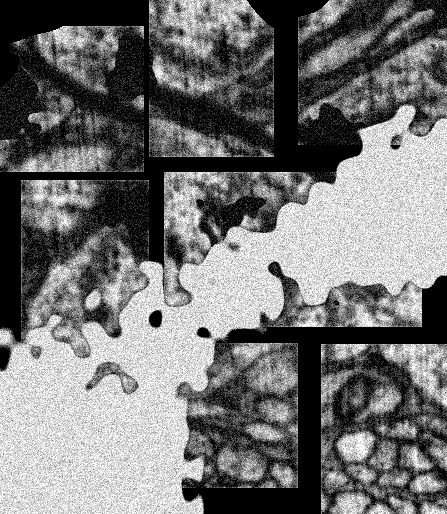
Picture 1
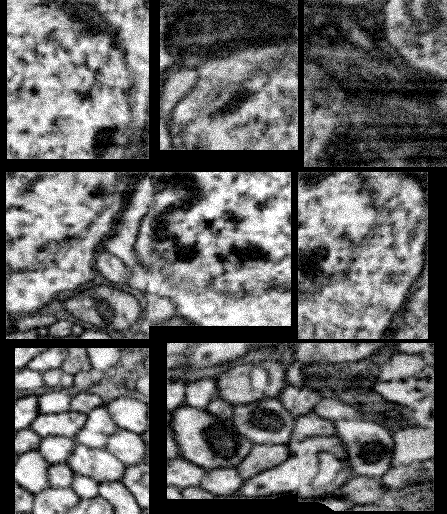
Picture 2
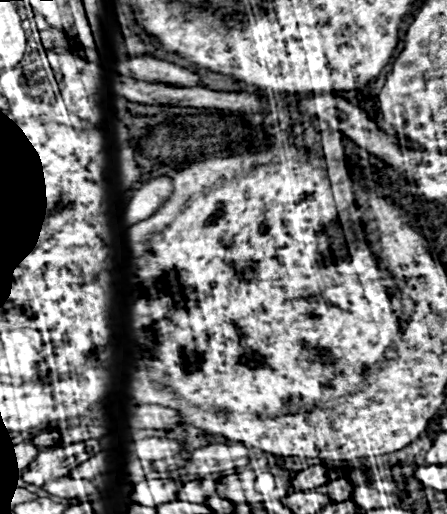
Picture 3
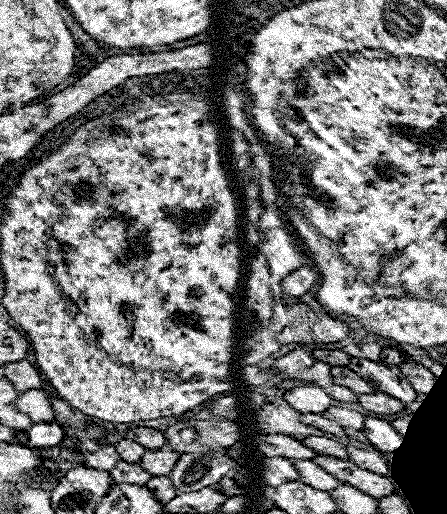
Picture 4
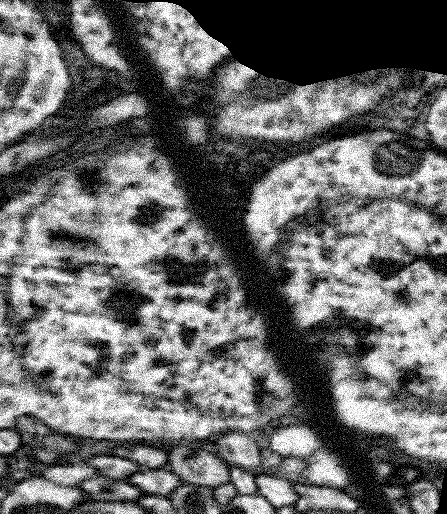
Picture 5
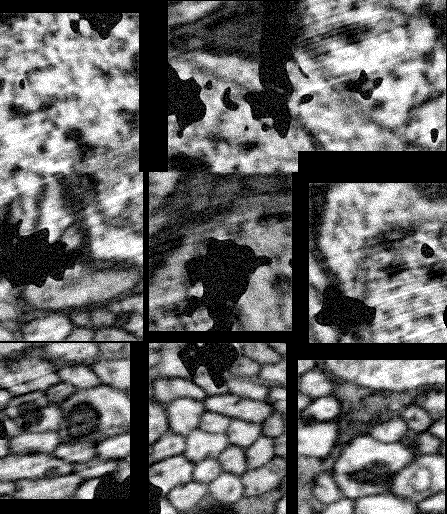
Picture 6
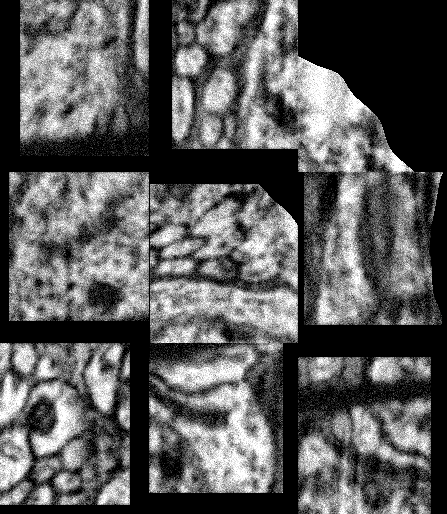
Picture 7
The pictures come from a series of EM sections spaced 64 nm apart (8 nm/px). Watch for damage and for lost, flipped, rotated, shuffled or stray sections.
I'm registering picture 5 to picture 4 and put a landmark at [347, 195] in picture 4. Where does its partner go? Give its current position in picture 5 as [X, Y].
[371, 316]

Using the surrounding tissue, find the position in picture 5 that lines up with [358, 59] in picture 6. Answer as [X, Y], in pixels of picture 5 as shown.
[39, 333]

